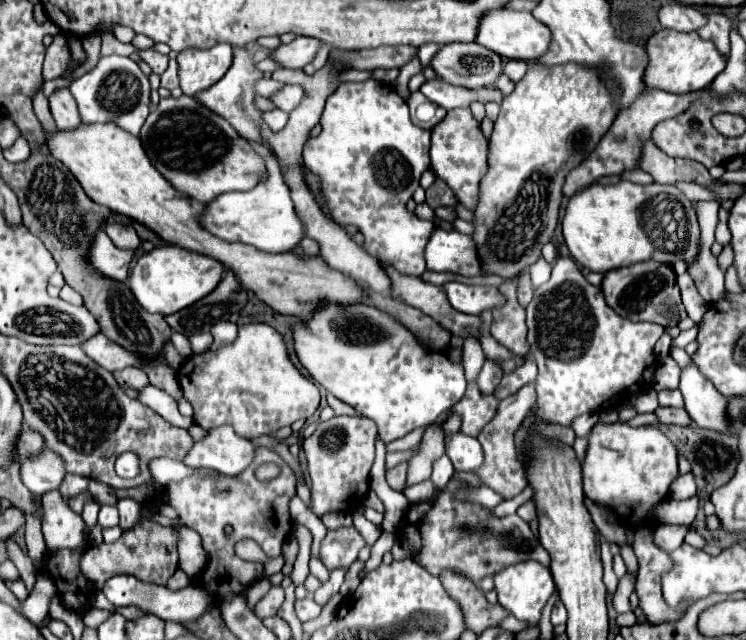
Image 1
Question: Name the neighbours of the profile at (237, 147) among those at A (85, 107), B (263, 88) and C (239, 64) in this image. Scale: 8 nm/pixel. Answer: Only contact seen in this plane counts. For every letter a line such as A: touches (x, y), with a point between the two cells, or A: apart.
A: touches (145, 119)
B: apart
C: touches (223, 118)

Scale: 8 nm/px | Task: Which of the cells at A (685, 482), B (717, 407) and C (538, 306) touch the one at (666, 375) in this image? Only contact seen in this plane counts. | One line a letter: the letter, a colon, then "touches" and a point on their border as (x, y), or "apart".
A: apart
B: touches (679, 379)
C: touches (655, 371)

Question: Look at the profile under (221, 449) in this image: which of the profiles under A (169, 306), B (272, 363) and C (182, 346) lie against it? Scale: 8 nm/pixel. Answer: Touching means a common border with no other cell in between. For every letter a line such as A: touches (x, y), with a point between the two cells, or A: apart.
A: apart
B: touches (233, 430)
C: apart

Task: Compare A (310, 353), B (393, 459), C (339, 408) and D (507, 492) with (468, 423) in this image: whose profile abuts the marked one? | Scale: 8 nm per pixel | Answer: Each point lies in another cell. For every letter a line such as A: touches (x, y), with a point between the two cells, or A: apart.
A: touches (461, 397)
B: apart
C: apart
D: touches (490, 420)

